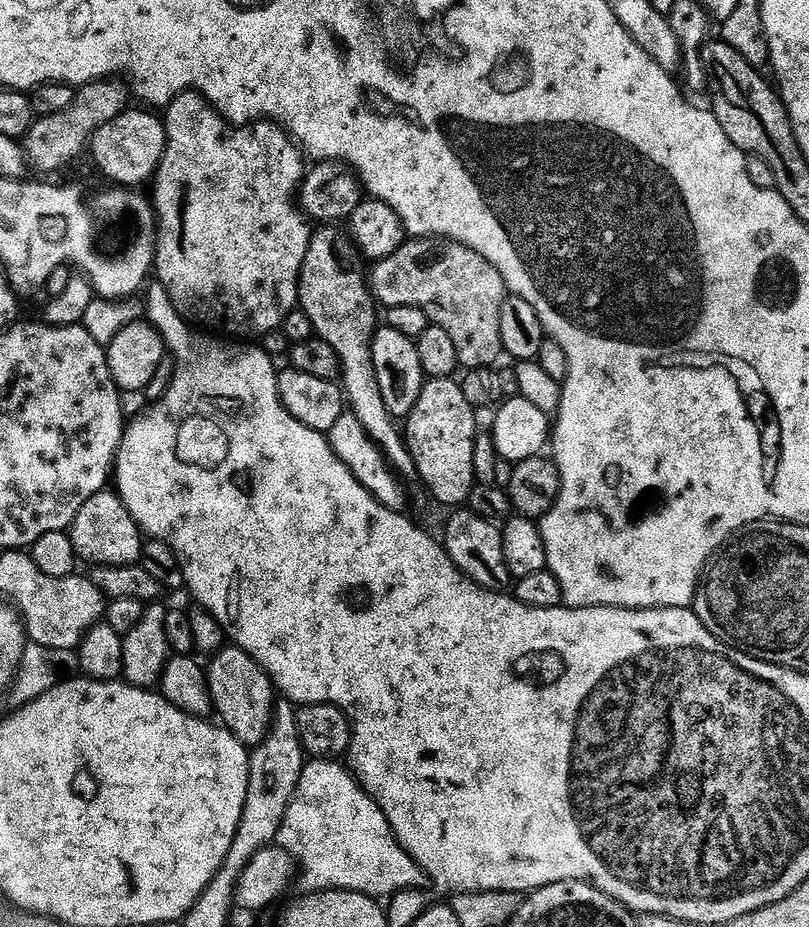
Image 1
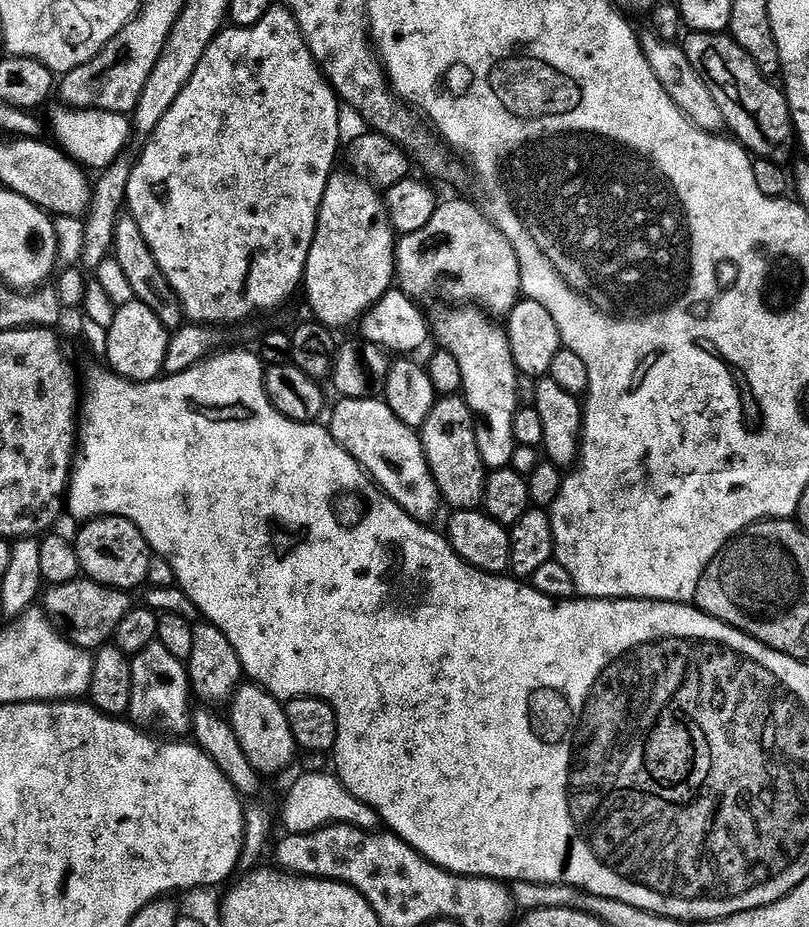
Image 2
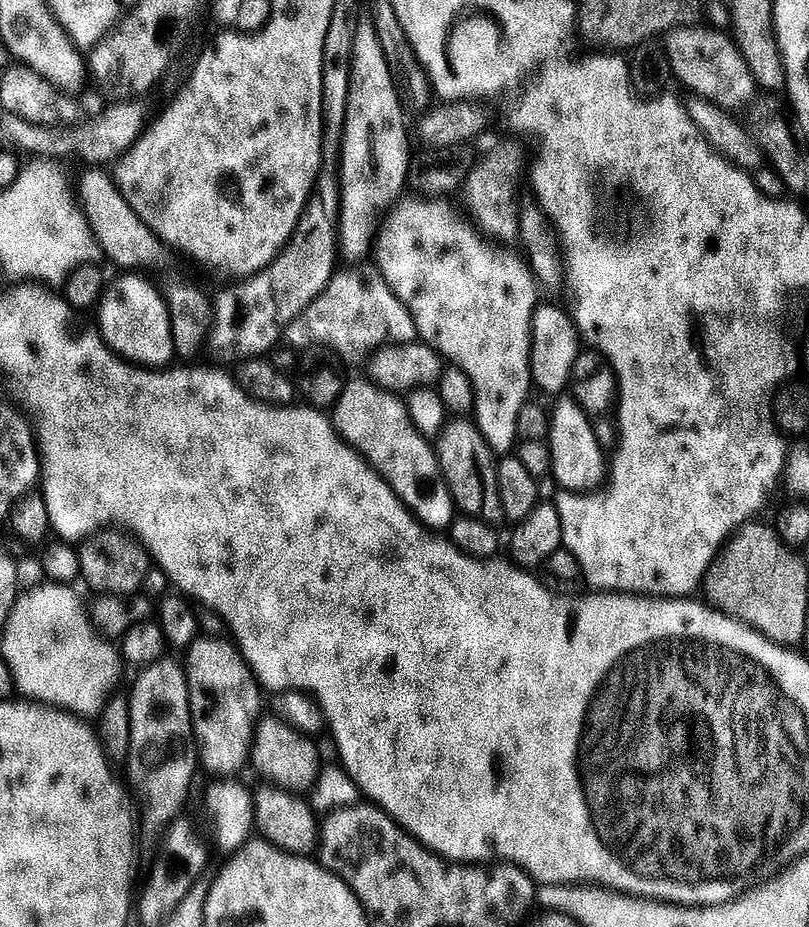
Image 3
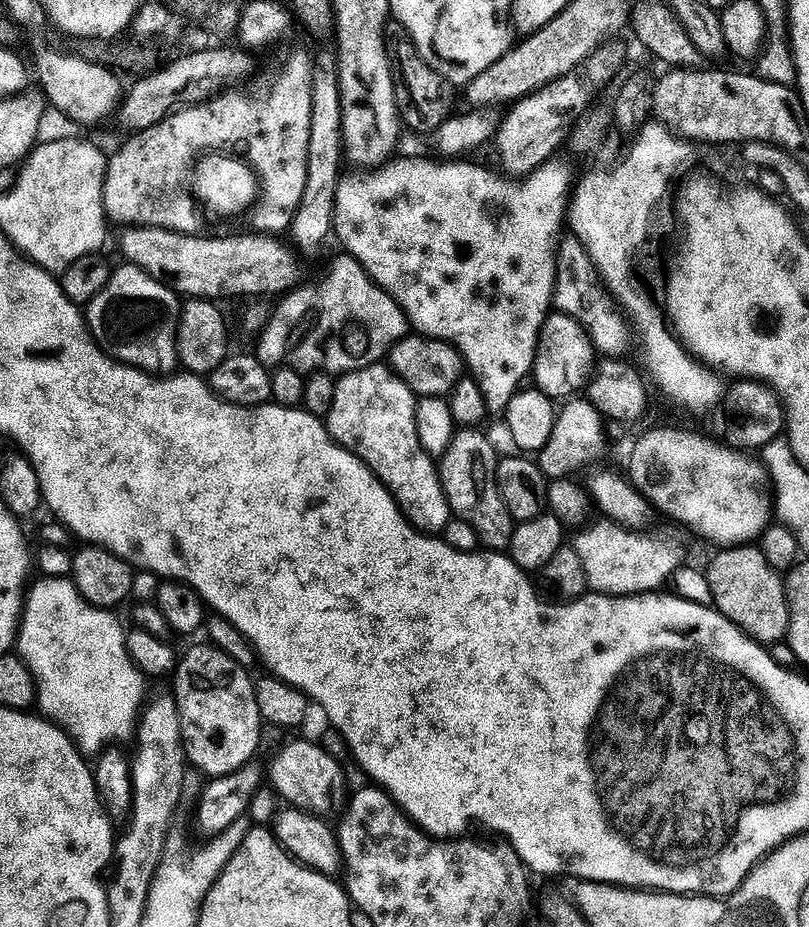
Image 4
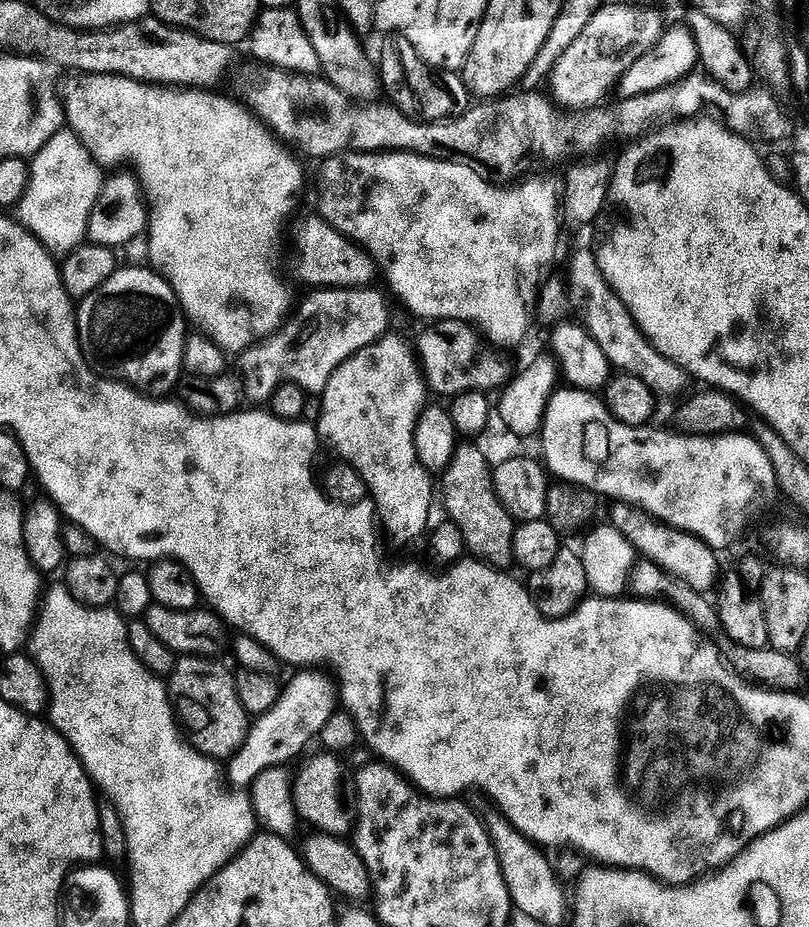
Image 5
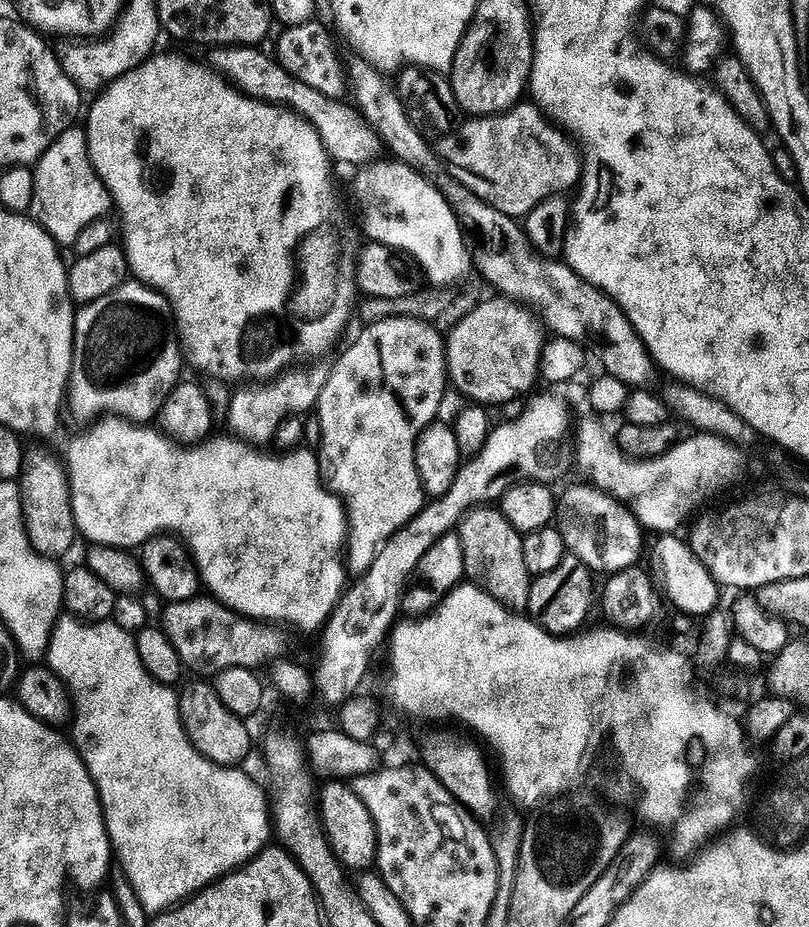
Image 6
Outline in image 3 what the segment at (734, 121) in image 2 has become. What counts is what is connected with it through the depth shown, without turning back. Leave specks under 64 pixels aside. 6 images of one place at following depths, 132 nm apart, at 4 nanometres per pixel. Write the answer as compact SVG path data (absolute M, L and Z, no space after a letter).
M677 26L666 36L672 76L680 79L697 97L710 100L733 114L740 114L740 111L758 95L758 89L742 54L736 48L735 40L731 35L712 26L684 27Z

